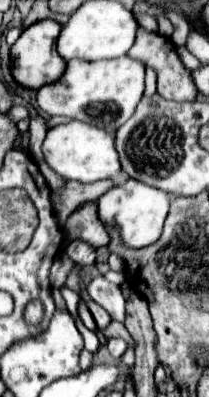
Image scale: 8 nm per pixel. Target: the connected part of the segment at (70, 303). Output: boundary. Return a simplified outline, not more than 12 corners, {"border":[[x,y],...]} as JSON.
{"border":[[64,285],[61,294],[73,318],[78,317],[79,295]]}

